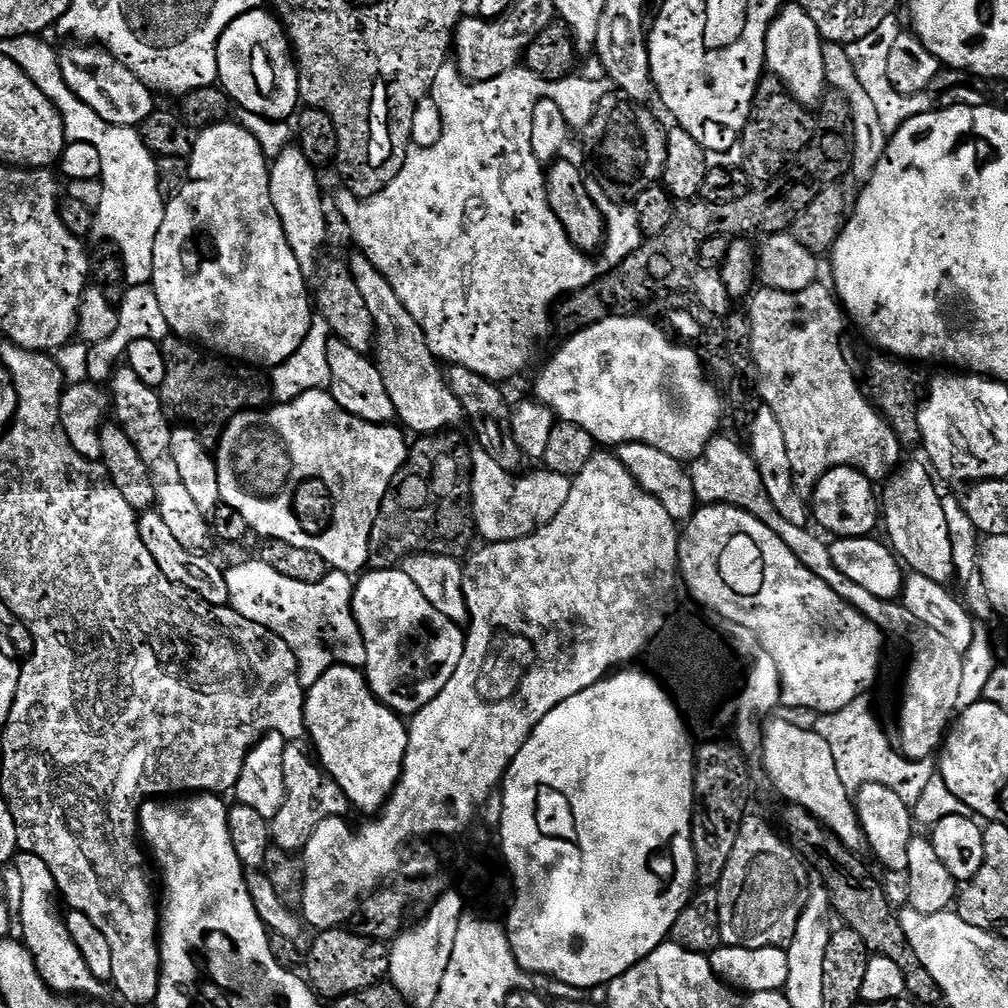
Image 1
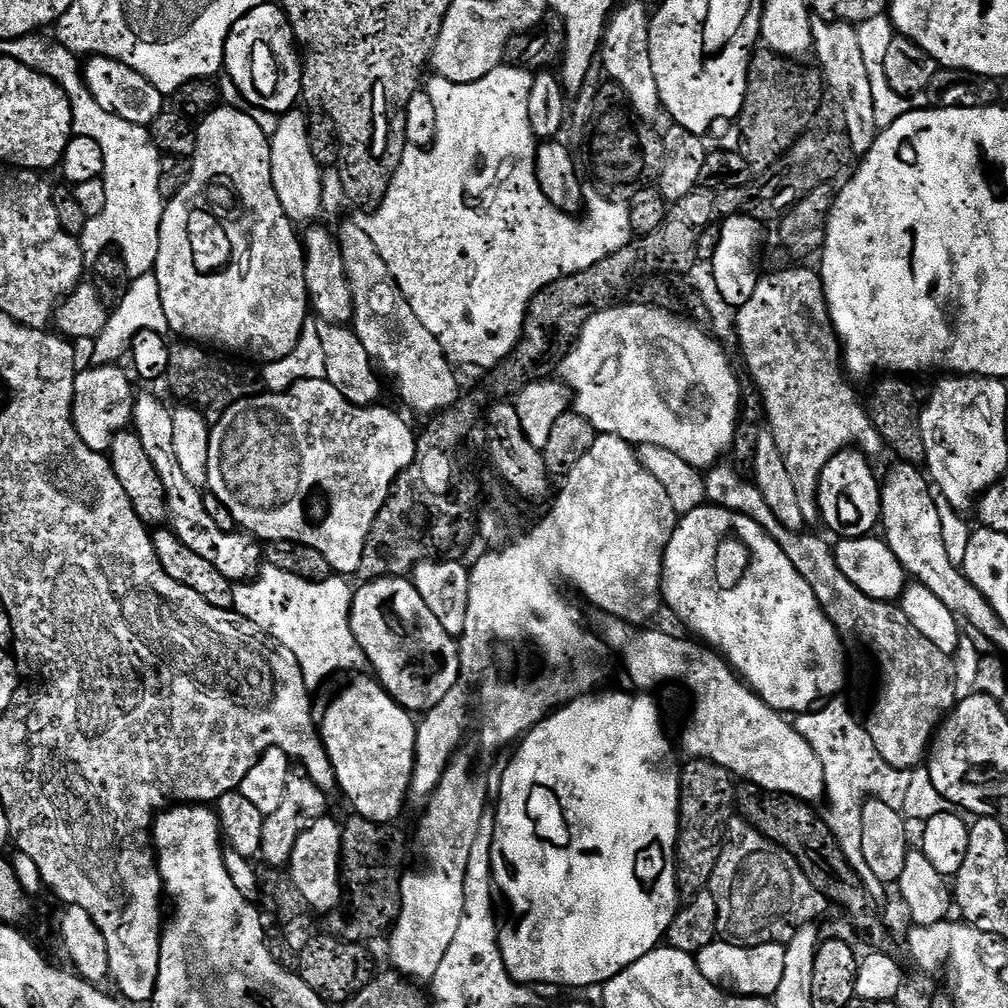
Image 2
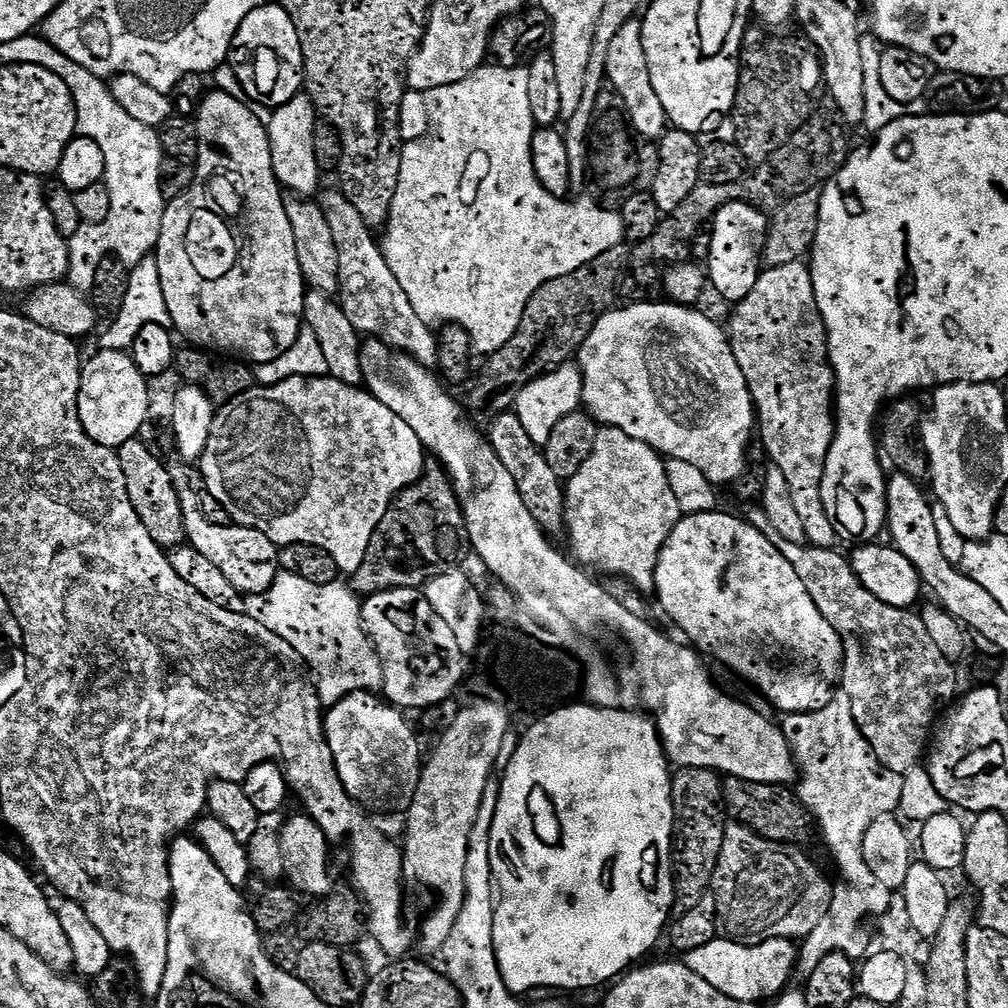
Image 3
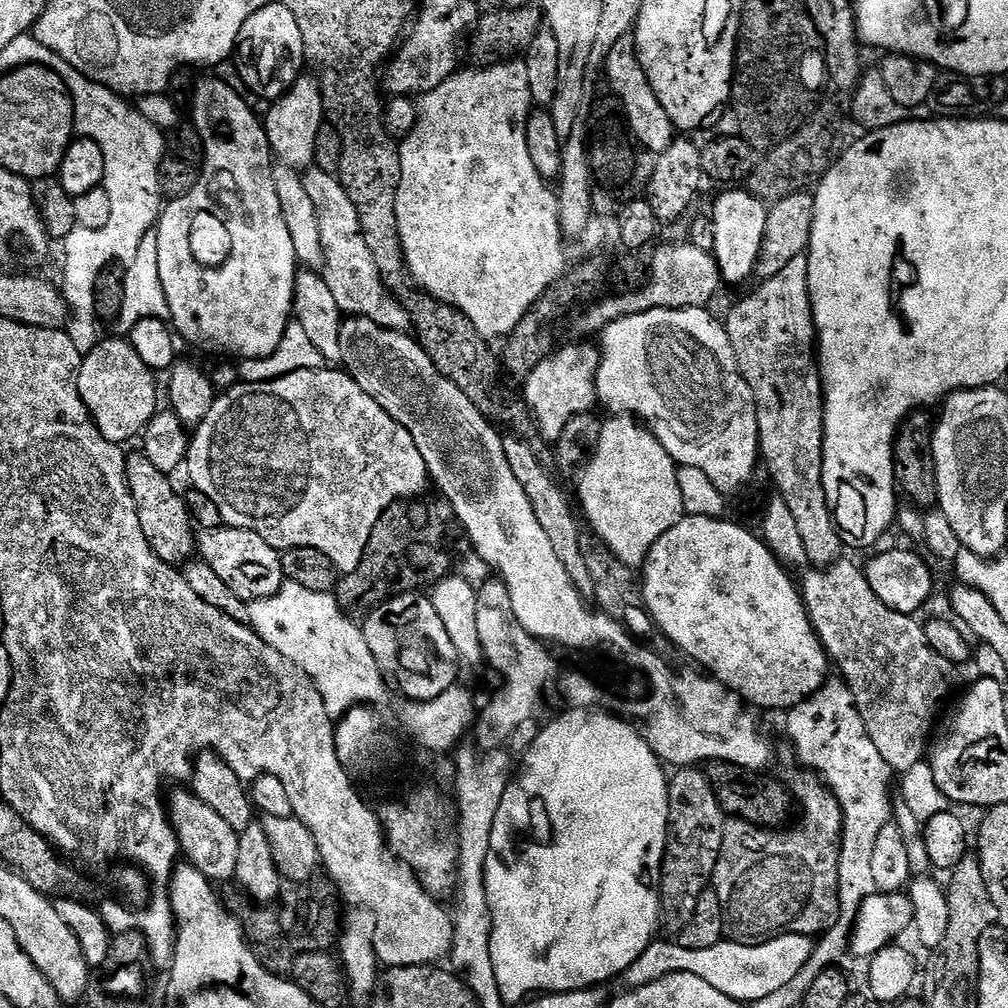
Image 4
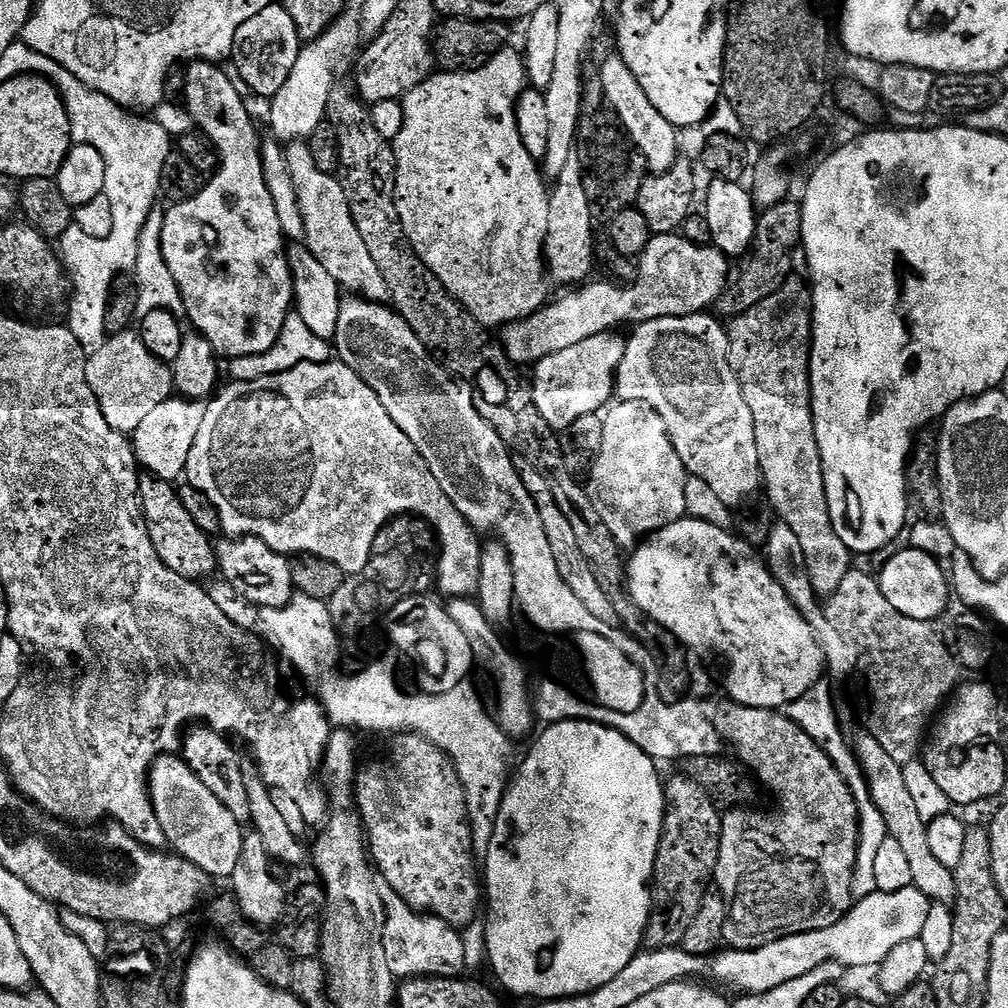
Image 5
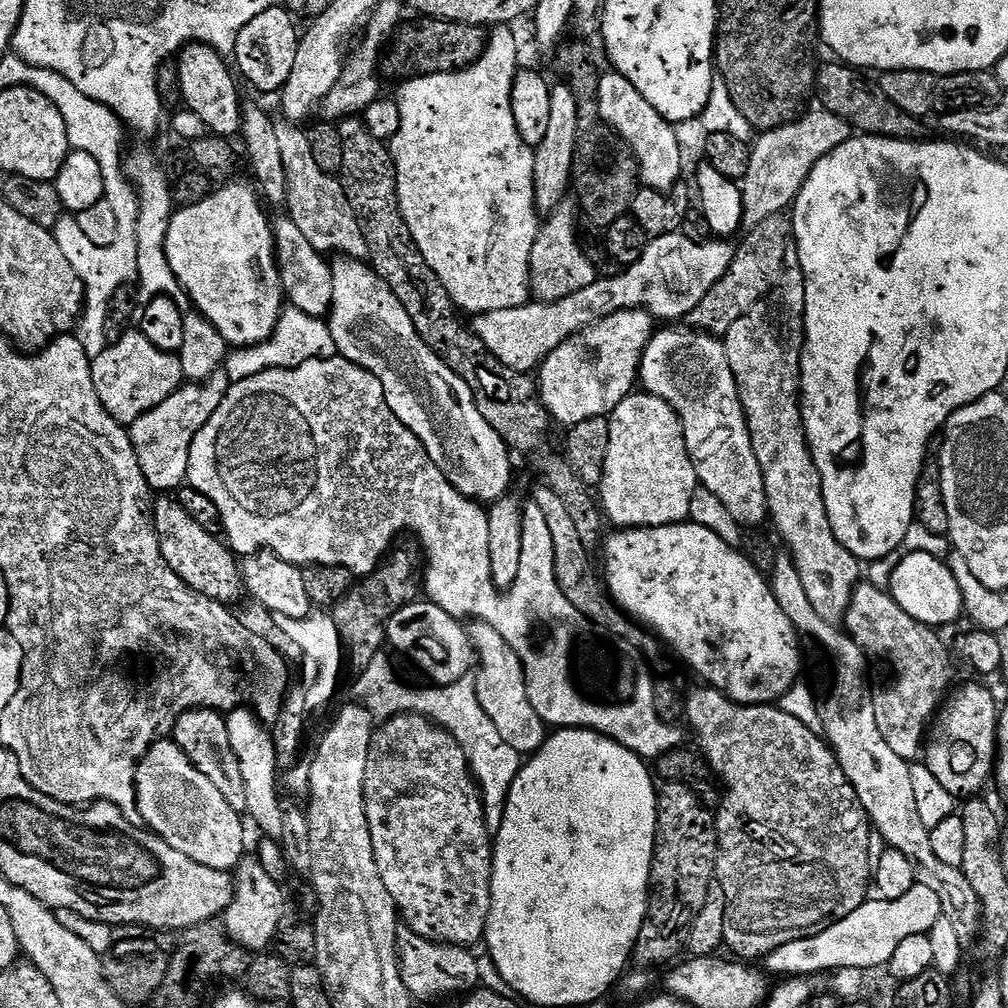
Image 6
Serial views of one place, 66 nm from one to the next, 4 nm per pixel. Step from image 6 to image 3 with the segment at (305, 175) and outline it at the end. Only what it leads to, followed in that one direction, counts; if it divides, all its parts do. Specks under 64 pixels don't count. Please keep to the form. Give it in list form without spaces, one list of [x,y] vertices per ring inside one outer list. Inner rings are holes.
[[[321,191],[318,203],[325,214],[326,222],[330,224],[330,234],[334,234],[334,246],[338,246],[338,303],[346,318],[350,318],[350,326],[354,326],[357,333],[365,337],[381,340],[397,352],[413,356],[423,368],[435,369],[438,364],[437,335],[422,318],[418,318],[414,306],[410,306],[406,290],[402,290],[398,278],[394,278],[394,270],[390,270],[386,262],[383,247],[378,243],[377,237],[376,240],[372,237],[375,236],[373,229],[366,226],[362,214],[354,210],[343,191],[335,191]]]

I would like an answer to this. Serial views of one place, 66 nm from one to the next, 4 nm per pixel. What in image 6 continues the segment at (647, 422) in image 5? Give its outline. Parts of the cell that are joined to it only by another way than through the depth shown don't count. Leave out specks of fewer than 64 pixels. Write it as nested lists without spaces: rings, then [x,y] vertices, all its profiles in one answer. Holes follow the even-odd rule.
[[[643,390],[633,391],[612,411],[608,420],[610,446],[606,450],[604,473],[598,485],[598,503],[617,529],[656,528],[660,524],[683,524],[690,514],[690,498],[698,487],[696,467],[686,450],[680,416],[662,398]]]

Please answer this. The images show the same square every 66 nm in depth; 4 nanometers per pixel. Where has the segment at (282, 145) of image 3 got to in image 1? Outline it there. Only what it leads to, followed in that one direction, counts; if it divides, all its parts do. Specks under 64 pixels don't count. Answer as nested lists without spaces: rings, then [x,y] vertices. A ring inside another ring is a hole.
[[[289,146],[274,157],[268,174],[274,210],[278,210],[282,230],[286,230],[286,242],[290,242],[290,250],[294,250],[294,258],[298,258],[298,266],[302,266],[306,278],[317,275],[322,264],[320,251],[328,240],[328,220],[324,217],[324,200],[320,197],[320,180],[316,172],[299,146]]]

